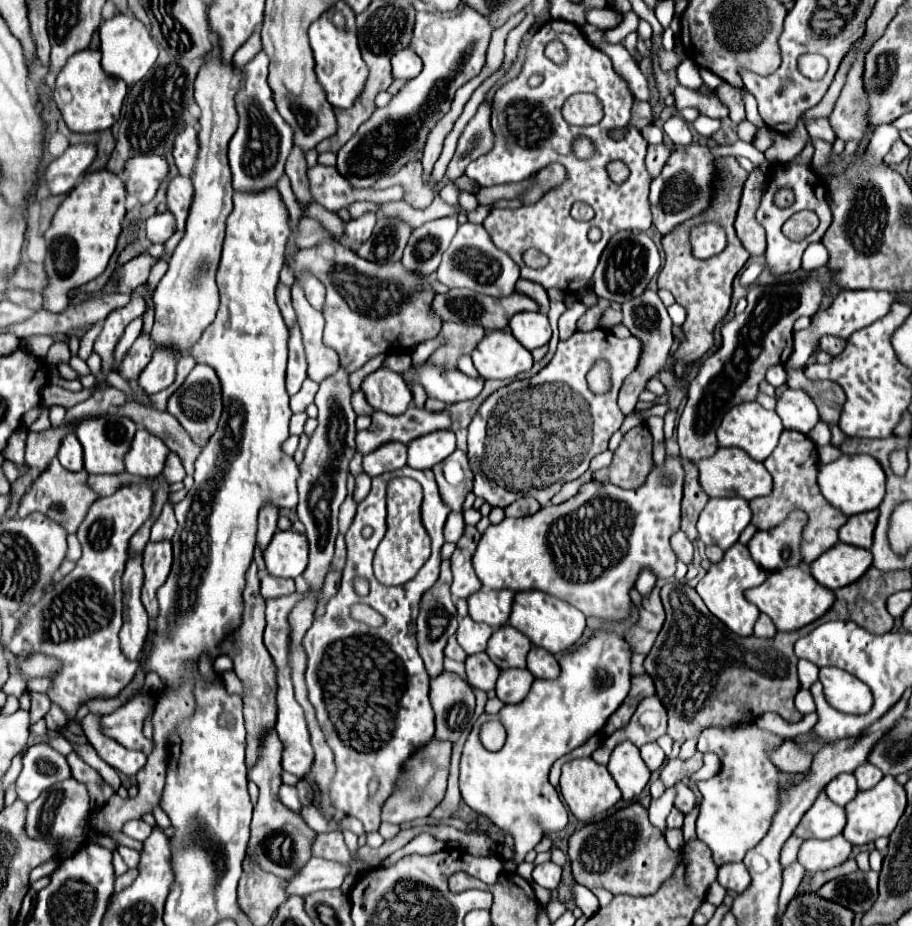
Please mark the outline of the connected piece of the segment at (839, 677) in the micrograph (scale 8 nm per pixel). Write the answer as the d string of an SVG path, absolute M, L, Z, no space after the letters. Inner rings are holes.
M823 667L819 671L819 681L825 687L827 701L845 713L861 715L867 713L873 705L871 689L865 683L859 683L855 675L847 675L847 671L837 667Z

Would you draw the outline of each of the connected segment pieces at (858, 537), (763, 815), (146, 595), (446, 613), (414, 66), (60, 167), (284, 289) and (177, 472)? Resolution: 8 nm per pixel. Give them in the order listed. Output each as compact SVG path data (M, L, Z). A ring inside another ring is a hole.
M873 509L873 511L859 513L855 517L849 517L847 523L839 529L839 541L847 545L869 549L873 543L873 529L877 523L877 515L879 511Z
M751 723L751 727L707 727L701 731L697 749L703 753L715 753L721 761L721 771L711 779L697 783L703 795L697 817L697 835L703 835L703 843L711 849L718 867L743 861L745 853L767 835L783 787L791 787L795 779L807 775L807 771L785 773L771 763L769 751L777 749L781 743L783 739L779 735L765 731L755 723Z
M149 541L143 551L143 569L145 569L145 585L143 585L143 605L149 613L149 619L155 619L159 613L155 593L165 583L169 569L173 563L173 550L170 541Z
M449 559L441 561L441 575L437 583L421 597L421 611L417 617L417 641L419 641L419 655L425 663L425 669L429 677L437 677L443 671L443 649L447 645L447 639L455 635L457 631L457 609L449 591L451 585L451 569Z
M409 47L395 53L391 57L391 65L393 65L393 77L401 81L415 79L415 75L419 75L421 71L421 59Z
M79 143L69 145L63 155L51 161L45 169L45 185L51 191L51 195L69 193L77 185L81 175L87 171L87 167L93 163L95 155L95 145Z
M279 283L275 295L277 295L277 305L281 309L281 315L283 315L285 323L287 323L287 327L291 327L295 323L295 311L291 307L291 289L287 285Z
M171 453L171 455L167 457L165 469L163 469L163 477L165 477L165 481L167 481L169 485L173 485L173 483L177 483L177 481L183 481L185 469L183 469L183 465L181 465L181 461L177 459L175 453Z

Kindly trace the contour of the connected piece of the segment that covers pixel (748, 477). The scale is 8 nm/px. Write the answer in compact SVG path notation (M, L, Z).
M719 447L713 457L697 463L699 483L709 497L743 497L747 501L755 497L765 497L771 493L771 475L763 463L751 459L745 451Z

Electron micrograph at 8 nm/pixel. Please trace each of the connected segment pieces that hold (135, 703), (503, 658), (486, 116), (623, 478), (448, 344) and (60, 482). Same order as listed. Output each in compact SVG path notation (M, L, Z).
M135 697L109 715L101 715L101 731L121 743L127 749L139 749L149 756L154 748L153 740L143 734L143 719L151 711L151 703L145 697Z
M511 625L499 627L487 643L487 655L499 669L509 669L509 667L523 669L529 649L531 641L521 631L515 631L515 627Z
M483 101L475 113L475 117L465 125L459 141L457 151L447 167L445 177L449 181L455 181L465 173L465 167L481 157L483 153L491 151L495 145L495 135L491 129L491 101Z
M637 425L627 435L623 435L613 455L613 463L607 469L593 473L593 479L597 481L603 479L623 489L633 489L643 485L653 467L651 447L653 447L653 437L647 425Z
M443 323L441 335L445 337L445 345L439 347L429 361L443 367L457 367L457 359L461 355L469 355L477 347L485 335L485 329L479 325L467 327L459 323Z
M55 457L49 467L35 479L35 483L31 485L31 489L23 495L21 503L19 503L19 517L27 517L31 513L43 513L49 519L53 519L55 523L59 523L67 533L75 533L77 527L81 525L83 517L87 515L87 509L91 507L91 503L99 497L89 485L87 485L87 471L67 471L59 459Z

